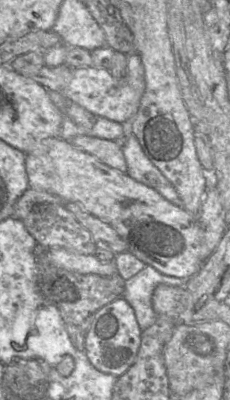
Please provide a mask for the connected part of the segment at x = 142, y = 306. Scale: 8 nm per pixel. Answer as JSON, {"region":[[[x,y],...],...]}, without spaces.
{"region":[[[146,265],[133,277],[125,280],[123,298],[133,307],[137,322],[142,331],[157,319],[152,306],[152,295],[160,284],[185,287],[183,278],[165,275],[150,265]]]}

